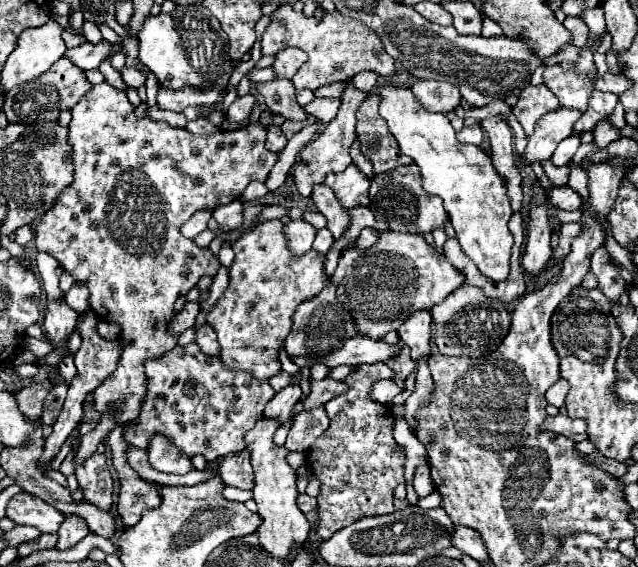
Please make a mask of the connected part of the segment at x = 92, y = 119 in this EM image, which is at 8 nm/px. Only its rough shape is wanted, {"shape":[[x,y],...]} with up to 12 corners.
{"shape":[[97,84],[39,252],[121,326],[95,408],[137,418],[173,306],[221,262],[181,234],[265,182],[265,126],[193,136]]}

